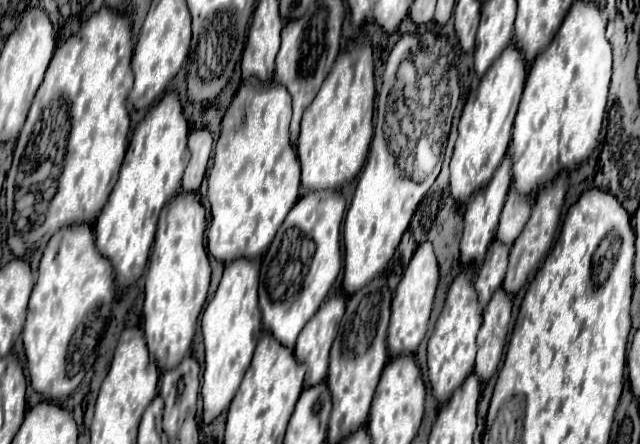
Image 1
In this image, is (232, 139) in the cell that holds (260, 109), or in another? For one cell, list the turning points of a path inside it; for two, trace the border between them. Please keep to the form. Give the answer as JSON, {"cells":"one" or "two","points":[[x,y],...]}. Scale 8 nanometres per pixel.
{"cells":"one","points":[[250,129]]}

